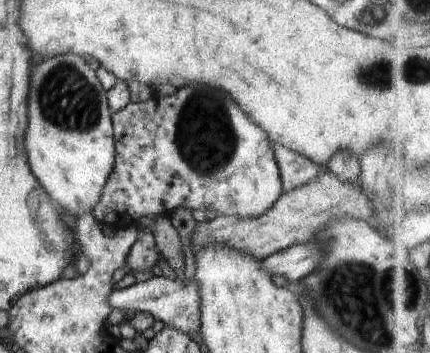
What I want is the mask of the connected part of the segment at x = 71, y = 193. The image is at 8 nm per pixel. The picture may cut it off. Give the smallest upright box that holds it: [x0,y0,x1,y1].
[25,53,116,218]

